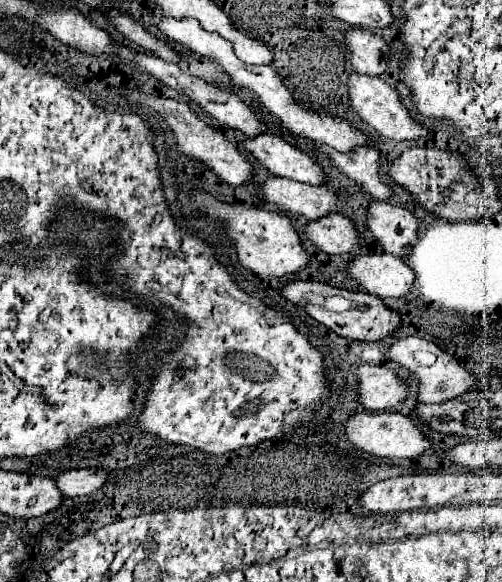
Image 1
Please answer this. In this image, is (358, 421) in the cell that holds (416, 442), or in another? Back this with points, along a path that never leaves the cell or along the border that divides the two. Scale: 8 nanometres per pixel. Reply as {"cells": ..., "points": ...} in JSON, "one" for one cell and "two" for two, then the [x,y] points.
{"cells":"one","points":[[413,445]]}

